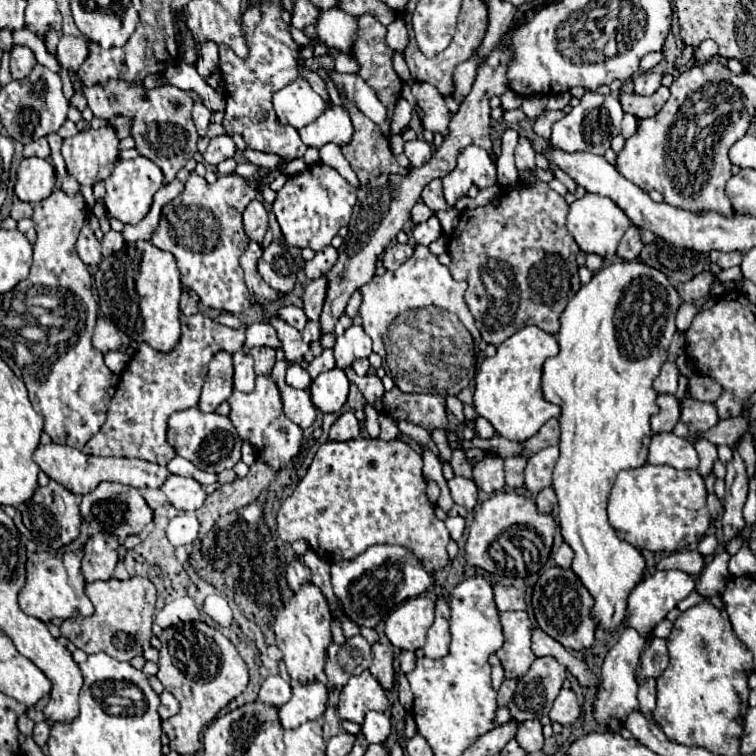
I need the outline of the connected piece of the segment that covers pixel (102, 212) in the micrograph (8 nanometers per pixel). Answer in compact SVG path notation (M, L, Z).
M96 202L93 208L91 209L92 213L98 218L100 223L100 229L105 234L109 232L110 227L110 219L111 216L108 213L108 210L104 203Z

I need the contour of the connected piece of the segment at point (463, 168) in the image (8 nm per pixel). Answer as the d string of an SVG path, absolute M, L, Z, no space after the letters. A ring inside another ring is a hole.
M467 146L459 158L457 168L443 178L443 194L449 206L467 194L471 184L487 188L495 184L495 164L491 154L479 146Z

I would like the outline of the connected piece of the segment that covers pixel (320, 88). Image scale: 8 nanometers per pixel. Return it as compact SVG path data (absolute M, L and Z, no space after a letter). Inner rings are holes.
M299 62L299 72L311 82L311 88L325 100L325 104L331 104L331 98L329 98L329 92L327 92L327 86L325 86L323 78L321 78L317 72L307 72L307 70L303 70L303 62Z

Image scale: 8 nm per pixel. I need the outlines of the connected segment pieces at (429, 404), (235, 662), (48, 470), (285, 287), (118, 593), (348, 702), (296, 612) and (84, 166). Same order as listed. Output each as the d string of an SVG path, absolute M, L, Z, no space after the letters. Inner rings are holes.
M399 388L385 392L385 402L393 420L409 420L413 424L423 426L425 430L445 428L447 412L445 412L445 396L437 394L403 394Z
M187 622L187 624L179 624L179 626L169 626L163 630L163 634L159 636L161 640L161 650L159 650L159 672L157 678L161 680L161 684L165 686L167 692L171 692L179 704L181 710L179 714L175 714L169 720L161 722L163 732L169 738L169 748L179 752L179 754L195 754L201 746L201 732L205 726L209 726L215 718L217 712L221 708L225 708L235 696L239 696L247 682L249 682L249 674L247 674L247 664L245 660L239 656L237 648L231 644L231 640L227 636L223 636L219 630L207 626L205 622Z
M47 444L47 446L39 446L33 454L33 460L39 464L39 468L55 482L59 482L63 488L67 488L69 492L77 494L77 496L85 496L89 492L93 492L99 482L121 482L121 484L129 484L135 488L159 488L165 478L169 476L169 470L165 466L159 464L151 464L151 462L143 462L143 460L131 460L131 458L101 458L101 456L85 456L81 450L71 448L71 446L63 446L63 444Z
M277 242L263 250L263 256L259 260L259 274L279 294L289 294L297 280L293 256Z
M135 576L129 580L105 580L85 586L87 596L95 606L95 614L89 618L69 618L61 624L61 634L87 654L107 652L109 656L129 662L133 656L141 656L151 640L151 624L155 610L155 586L151 580Z
M363 672L359 676L351 676L339 694L339 716L343 720L363 724L365 714L371 710L385 712L389 708L389 700L381 684L371 676L371 672Z
M305 582L293 594L283 612L275 618L275 638L277 648L283 652L287 672L293 680L311 682L311 678L317 678L323 672L325 650L331 642L331 610L319 586Z
M113 128L85 130L75 134L73 138L65 138L61 146L61 154L65 158L67 172L79 182L93 186L99 180L105 180L115 162L119 160L117 150L119 138Z

